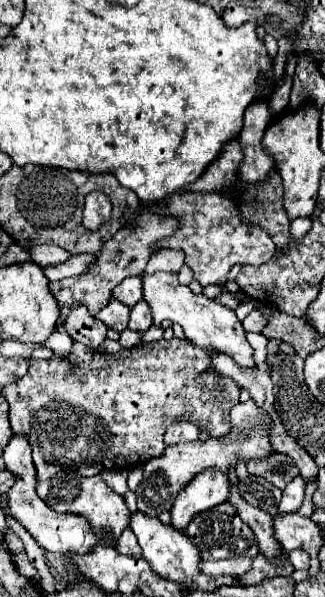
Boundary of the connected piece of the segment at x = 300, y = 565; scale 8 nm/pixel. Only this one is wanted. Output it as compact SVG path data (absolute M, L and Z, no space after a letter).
M294 550L288 556L290 556L290 562L296 570L308 570L308 554L304 550Z

